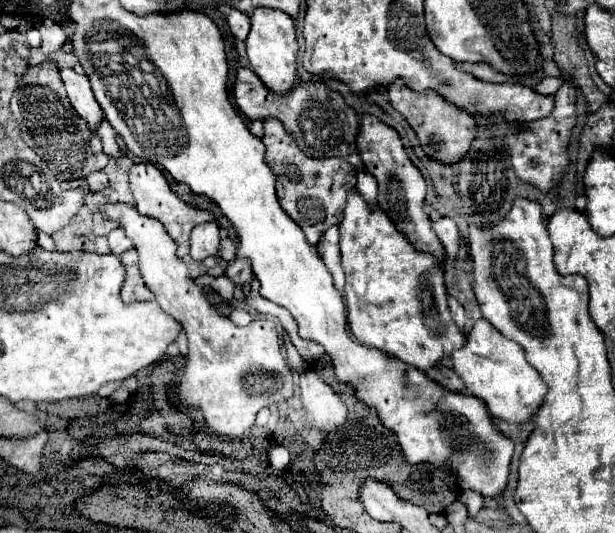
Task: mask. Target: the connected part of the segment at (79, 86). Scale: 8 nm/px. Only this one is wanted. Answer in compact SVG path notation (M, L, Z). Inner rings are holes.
M59 69L59 75L65 83L69 101L75 107L77 115L87 121L87 127L89 127L89 133L91 133L91 137L89 137L91 151L93 153L103 153L103 143L101 143L101 137L97 135L97 129L103 121L103 111L93 97L89 79L85 75L75 73L73 69Z

